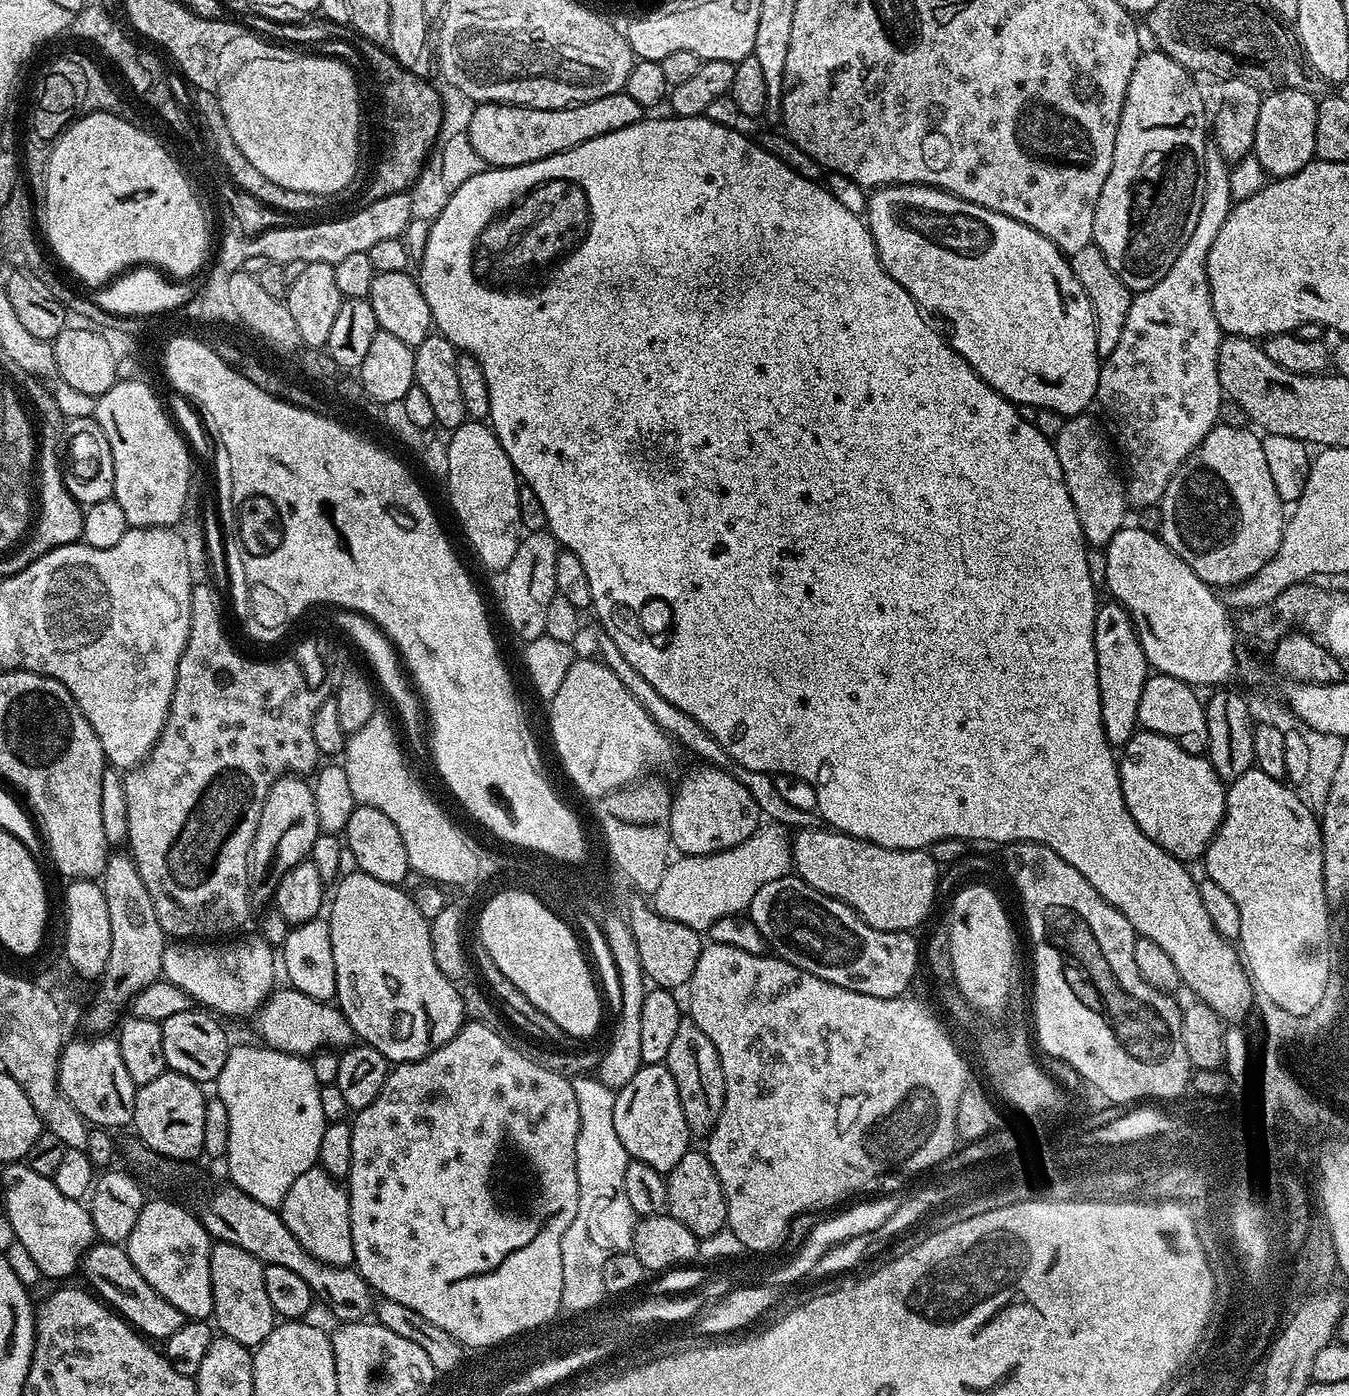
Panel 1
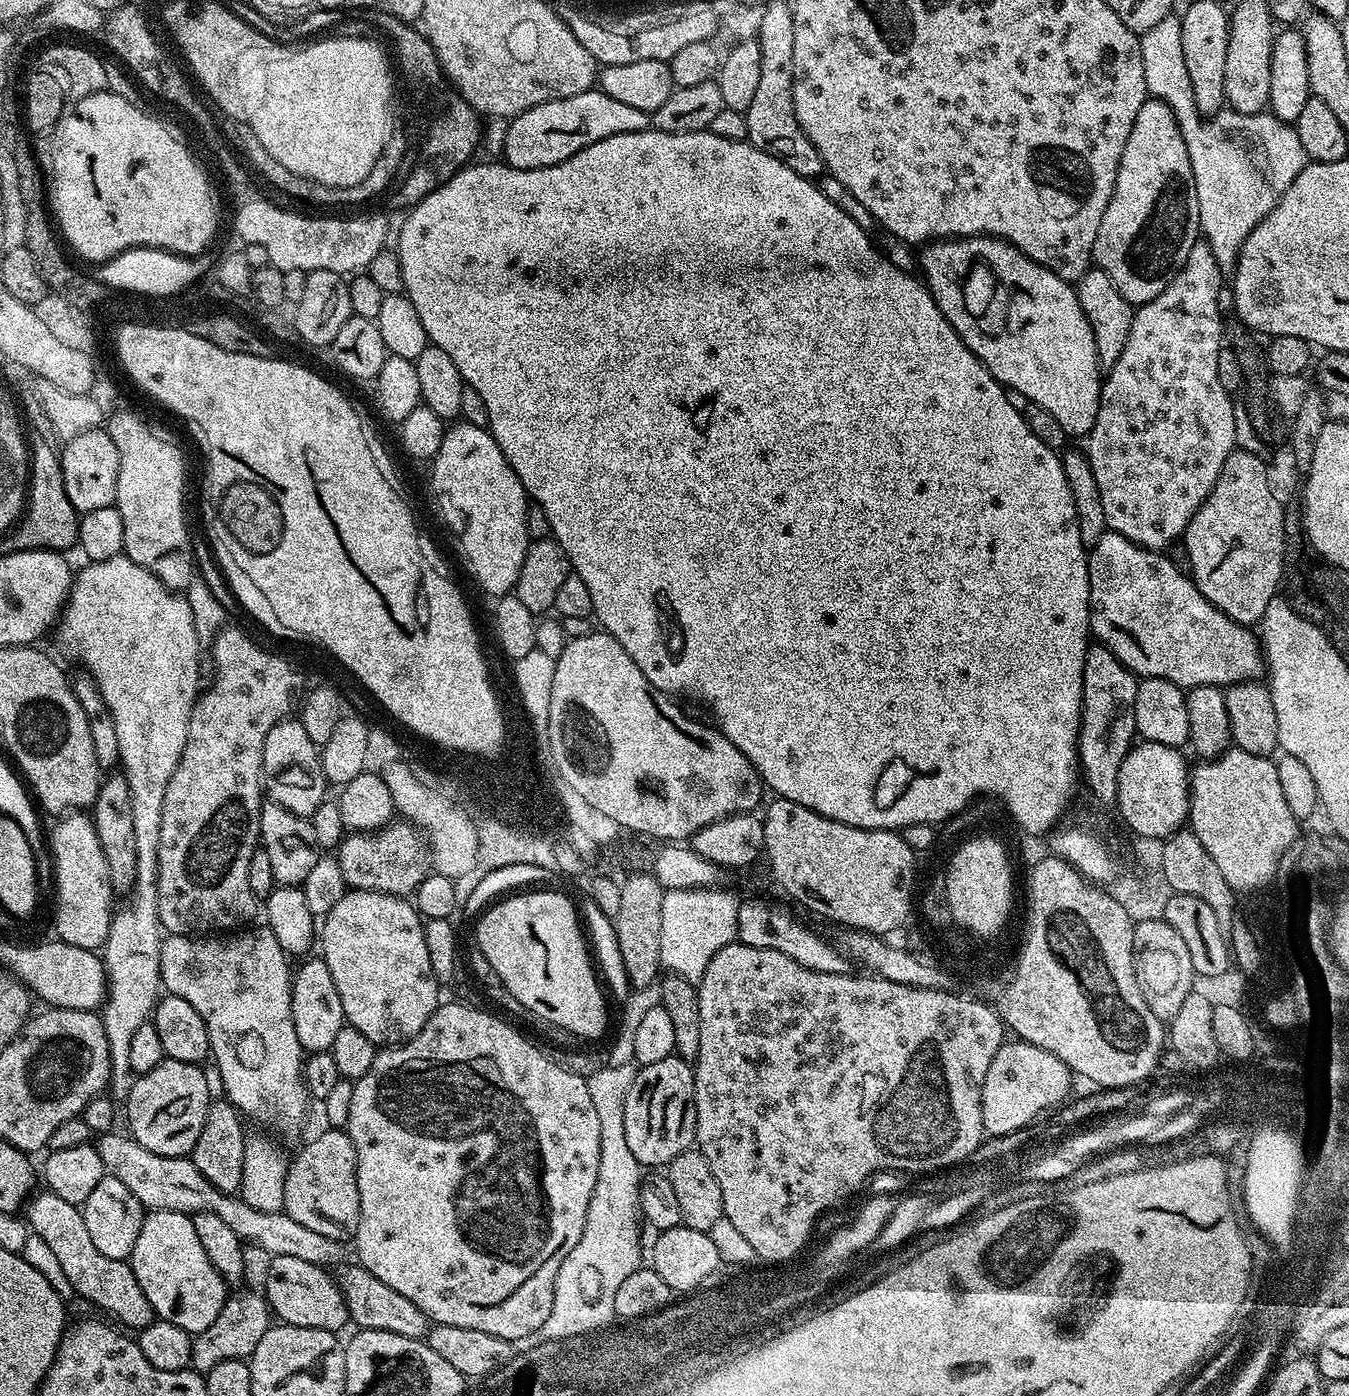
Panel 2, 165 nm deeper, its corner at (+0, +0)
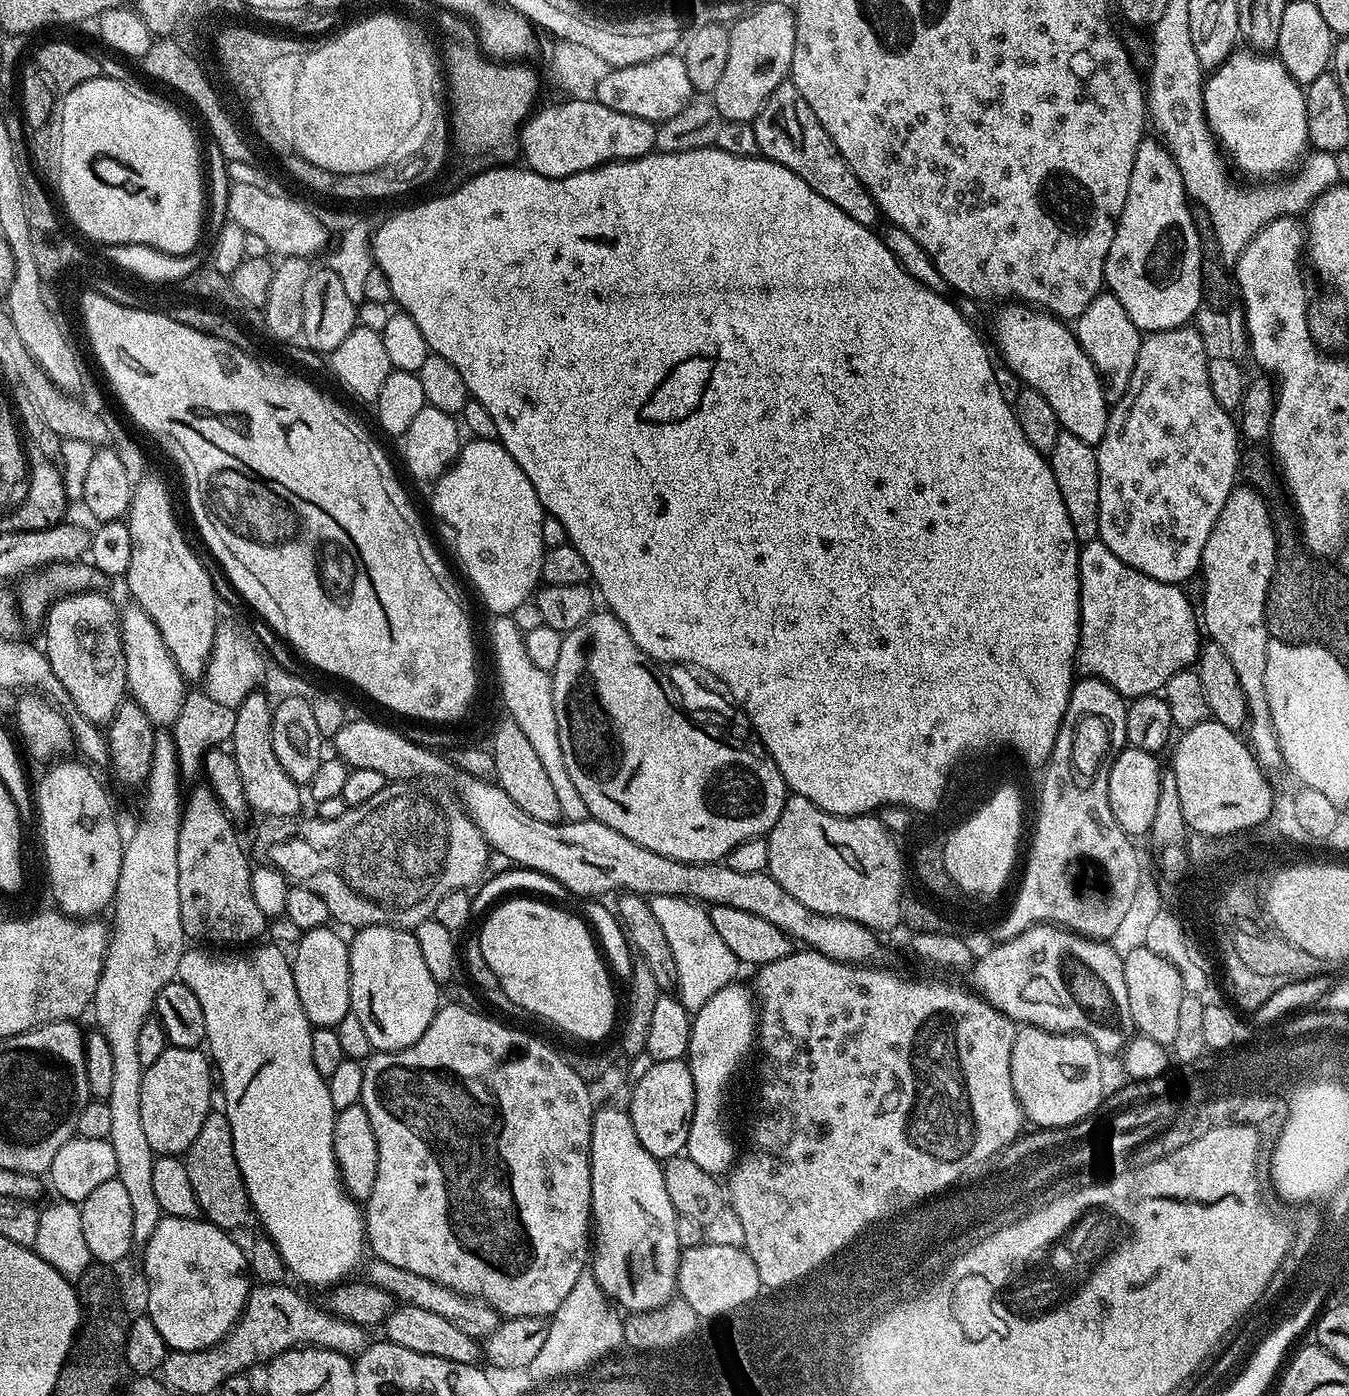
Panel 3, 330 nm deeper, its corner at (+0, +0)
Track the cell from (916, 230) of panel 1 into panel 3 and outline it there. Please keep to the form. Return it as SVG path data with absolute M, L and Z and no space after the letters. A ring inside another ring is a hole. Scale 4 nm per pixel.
M1004 306L996 316L996 344L1005 365L1011 368L1027 387L1038 390L1058 414L1063 431L1082 438L1093 446L1106 434L1110 401L1104 397L1104 386L1094 362L1076 341L1076 333L1065 321L1049 316L1031 306Z

